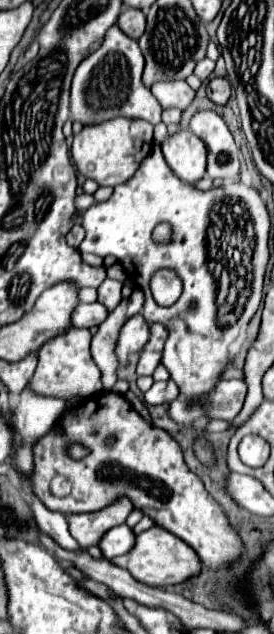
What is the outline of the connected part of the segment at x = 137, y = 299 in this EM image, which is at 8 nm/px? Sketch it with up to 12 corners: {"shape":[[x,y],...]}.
{"shape":[[143,292],[107,316],[91,342],[91,354],[103,372],[103,388],[117,382],[115,344],[119,328],[143,308]]}

